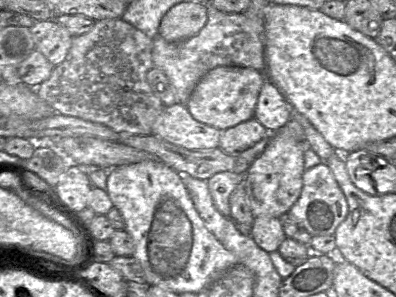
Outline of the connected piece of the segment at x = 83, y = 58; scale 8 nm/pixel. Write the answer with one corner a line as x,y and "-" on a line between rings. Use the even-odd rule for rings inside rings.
121,17
95,21
88,33
73,37
66,59
55,66
49,79
36,88
37,95
47,102
54,112
103,124
117,133
151,135
156,118
165,108
146,78
148,71
154,67
152,50
153,39

